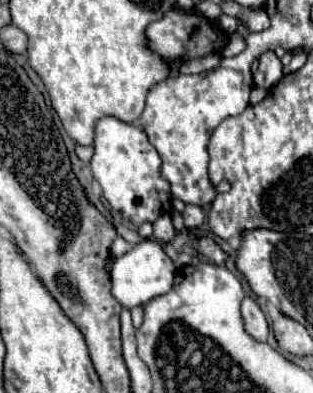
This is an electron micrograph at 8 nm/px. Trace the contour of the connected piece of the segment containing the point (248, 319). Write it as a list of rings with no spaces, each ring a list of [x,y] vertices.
[[[247,296],[241,304],[241,316],[243,316],[243,324],[249,336],[253,336],[257,342],[265,342],[269,328],[267,328],[267,320],[261,312],[261,308]]]

